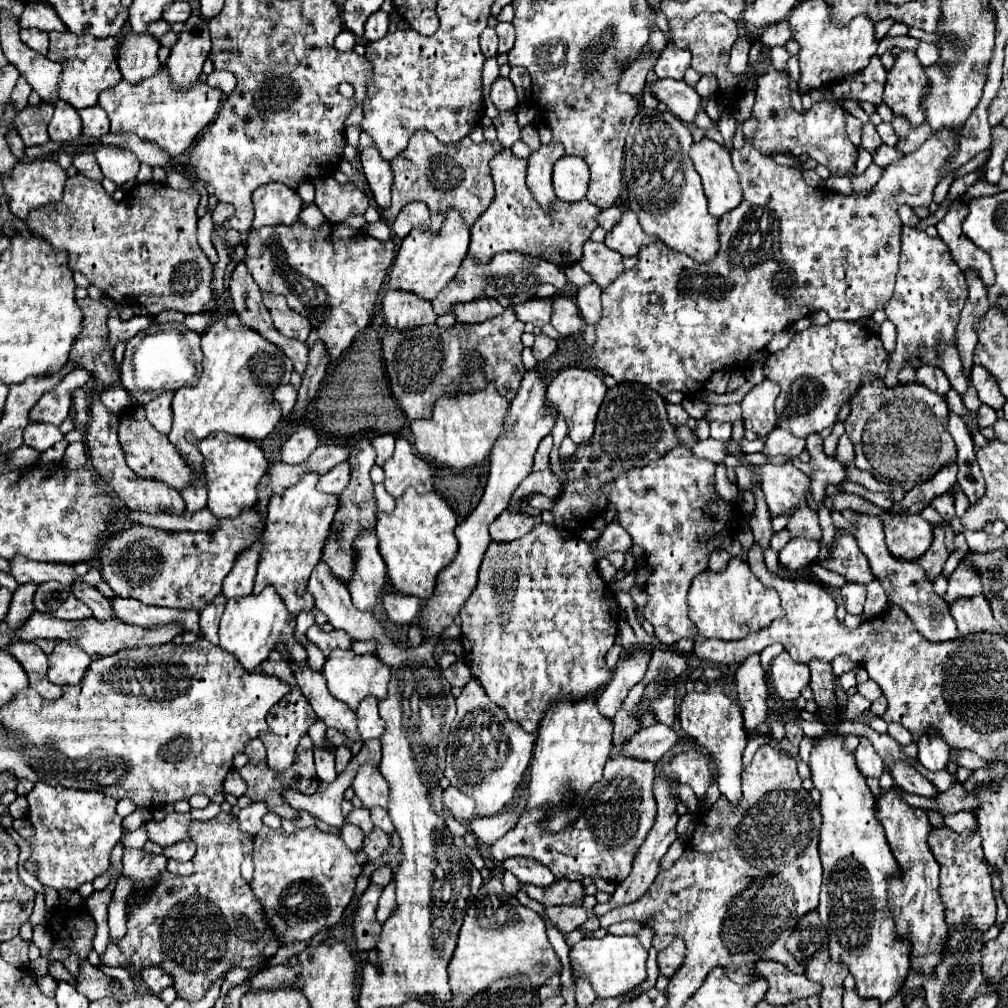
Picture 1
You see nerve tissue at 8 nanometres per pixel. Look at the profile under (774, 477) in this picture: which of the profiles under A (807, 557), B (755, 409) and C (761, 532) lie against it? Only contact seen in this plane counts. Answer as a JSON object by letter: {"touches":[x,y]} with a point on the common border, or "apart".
{"A":{"touches":[805,538]},"B":"apart","C":{"touches":[766,503]}}

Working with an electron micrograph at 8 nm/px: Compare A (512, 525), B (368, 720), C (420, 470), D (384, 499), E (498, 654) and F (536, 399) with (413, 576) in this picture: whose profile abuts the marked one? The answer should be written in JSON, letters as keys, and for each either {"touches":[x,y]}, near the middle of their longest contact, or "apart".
{"A":"apart","B":"apart","C":{"touches":[416,490]},"D":{"touches":[391,510]},"E":"apart","F":{"touches":[448,563]}}

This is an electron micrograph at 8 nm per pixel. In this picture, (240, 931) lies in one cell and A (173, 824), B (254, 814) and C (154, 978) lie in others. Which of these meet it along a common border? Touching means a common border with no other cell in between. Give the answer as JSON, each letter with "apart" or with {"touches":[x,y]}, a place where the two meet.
{"A":{"touches":[189,828]},"B":{"touches":[242,830]},"C":{"touches":[160,968]}}

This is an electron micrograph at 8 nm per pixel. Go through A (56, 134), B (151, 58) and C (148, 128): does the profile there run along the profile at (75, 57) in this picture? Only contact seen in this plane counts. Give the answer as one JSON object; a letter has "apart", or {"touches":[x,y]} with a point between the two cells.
{"A":{"touches":[68,104]},"B":{"touches":[117,61]},"C":{"touches":[107,88]}}

